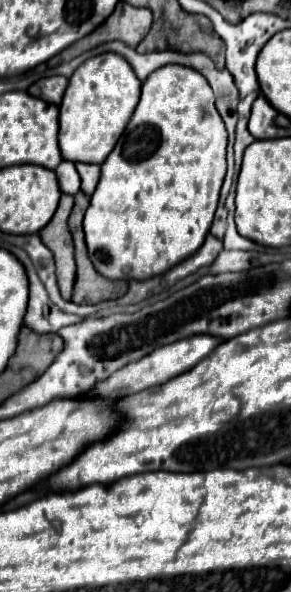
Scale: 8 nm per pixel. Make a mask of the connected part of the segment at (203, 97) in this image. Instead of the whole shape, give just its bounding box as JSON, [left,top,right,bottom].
[84,65,226,281]

